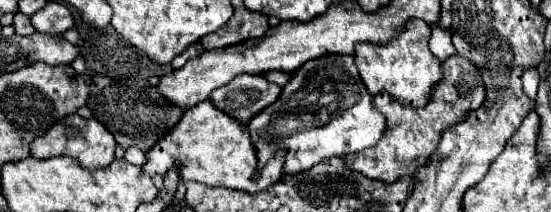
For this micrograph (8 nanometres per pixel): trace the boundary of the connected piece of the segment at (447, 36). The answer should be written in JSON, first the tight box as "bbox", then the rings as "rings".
{"bbox":[429,26,455,62],"rings":[[[433,26],[431,38],[429,38],[429,50],[431,50],[441,62],[447,60],[449,56],[453,56],[453,54],[455,54],[455,48],[453,48],[453,44],[451,44],[451,32]]]}

